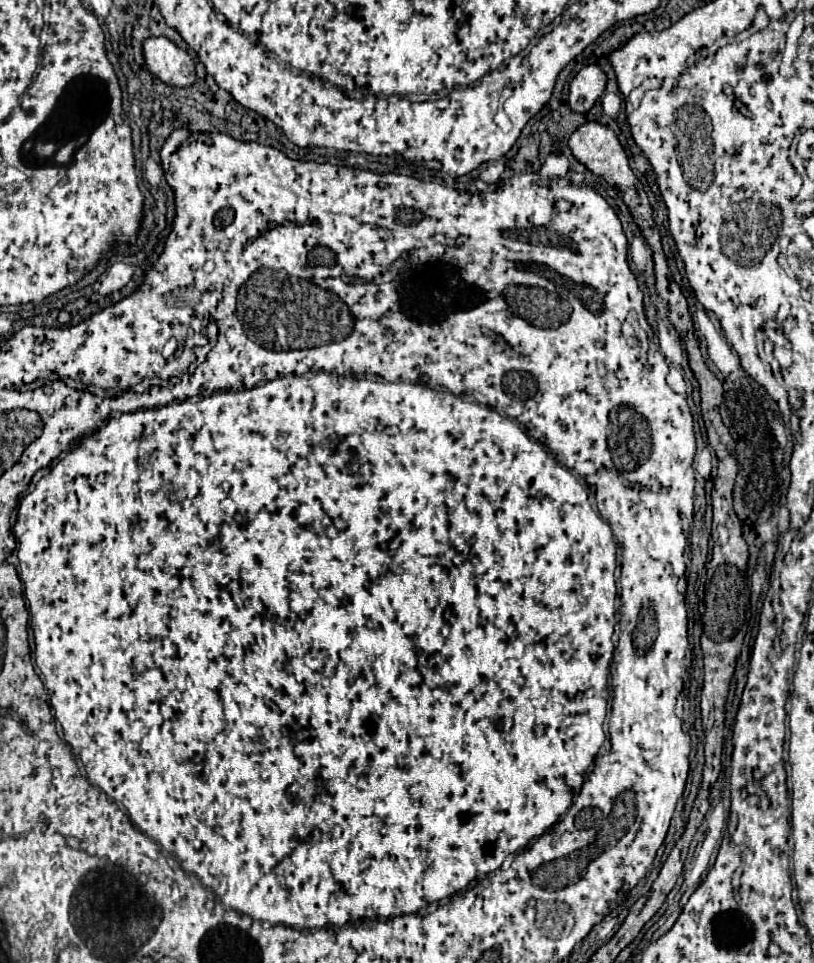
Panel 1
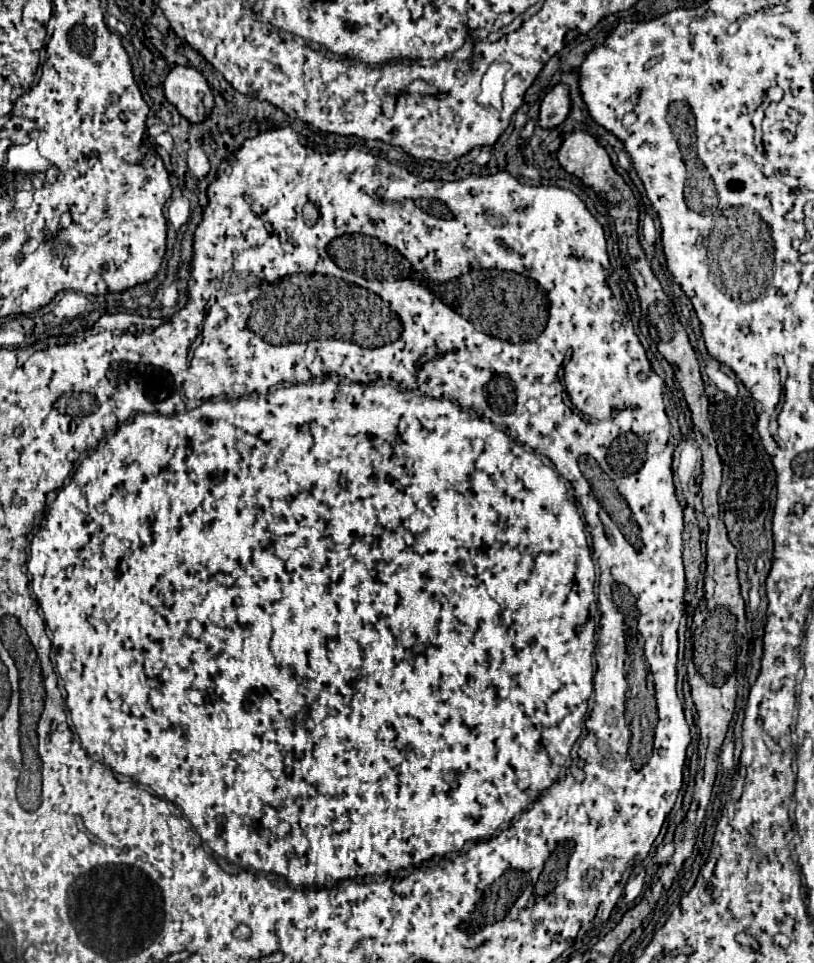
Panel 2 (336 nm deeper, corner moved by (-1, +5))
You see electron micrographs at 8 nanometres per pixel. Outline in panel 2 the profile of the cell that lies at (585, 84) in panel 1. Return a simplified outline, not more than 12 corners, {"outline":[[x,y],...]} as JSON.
{"outline":[[559,83],[543,99],[539,123],[557,127],[571,111],[569,87]]}

